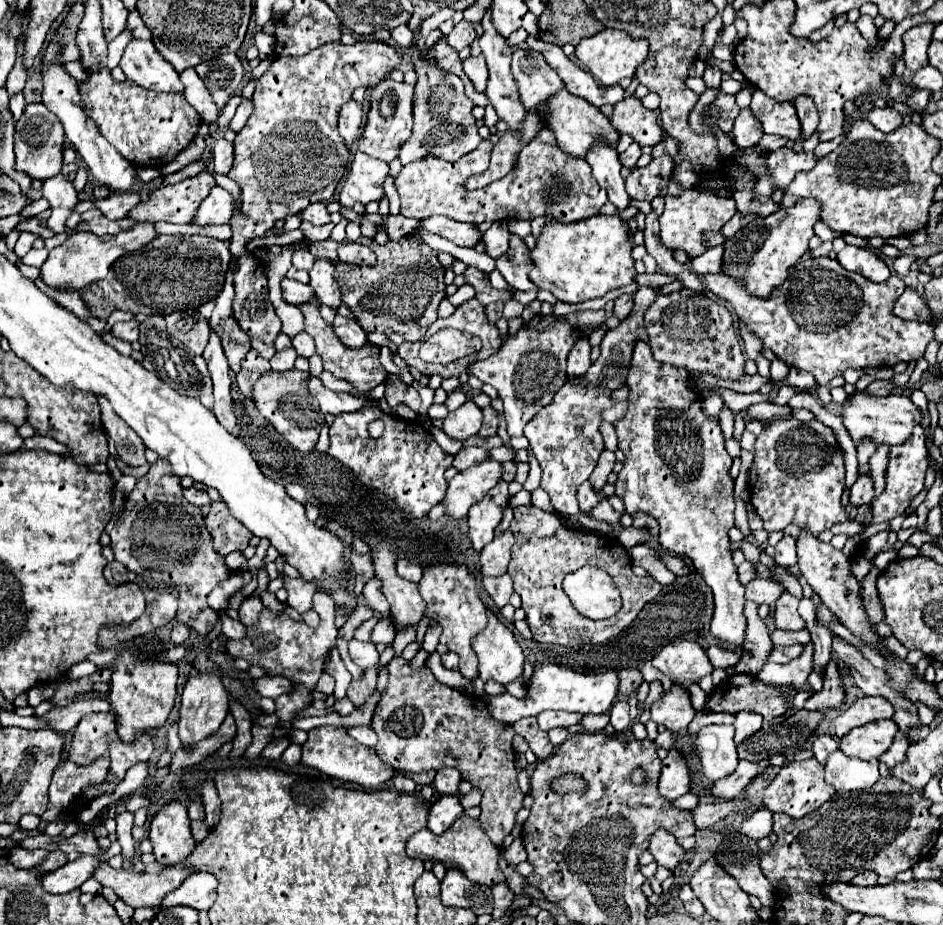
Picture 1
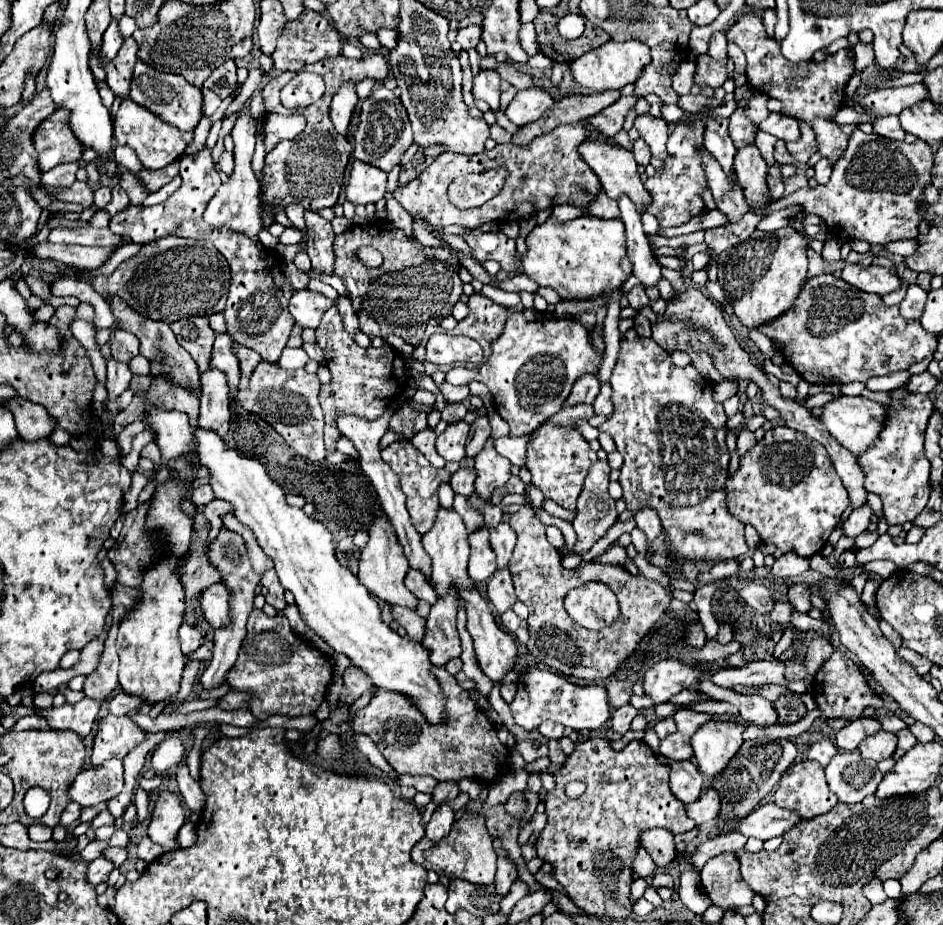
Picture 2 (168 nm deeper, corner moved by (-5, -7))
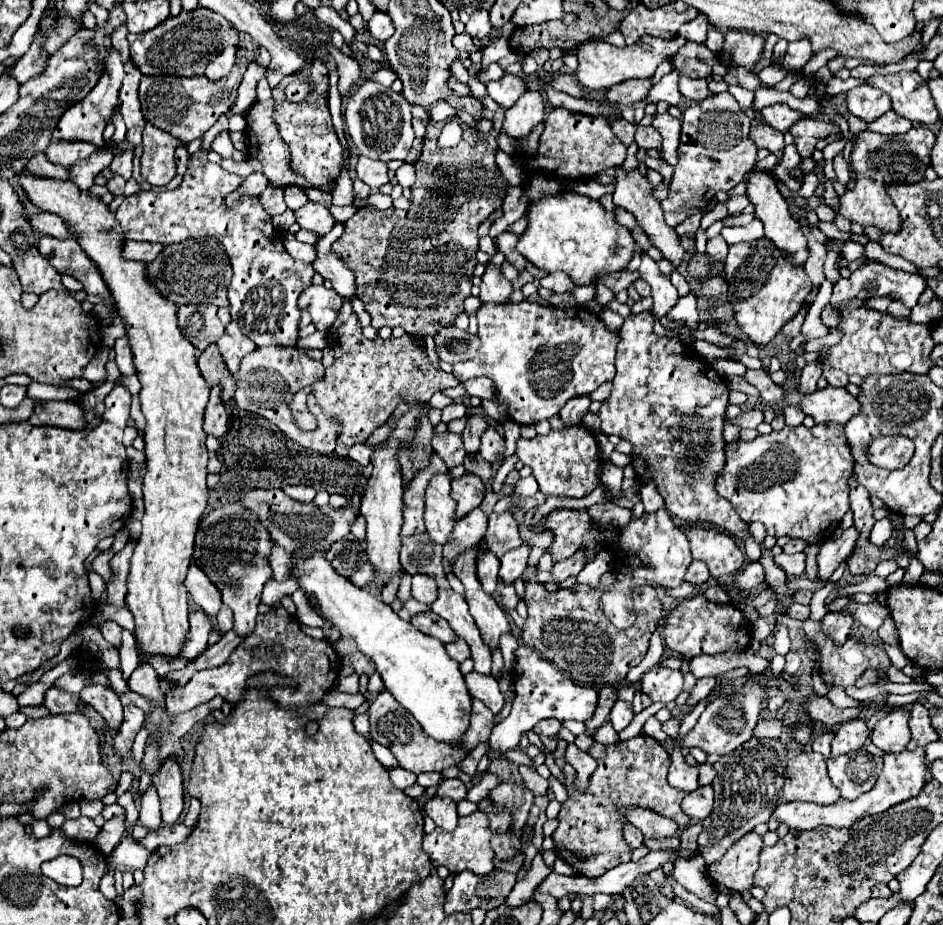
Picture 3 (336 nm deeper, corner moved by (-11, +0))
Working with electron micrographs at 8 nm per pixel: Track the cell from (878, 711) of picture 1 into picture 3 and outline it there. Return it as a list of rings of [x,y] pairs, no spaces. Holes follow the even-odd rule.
[[[862,717],[842,723],[832,741],[832,755],[838,757],[838,755],[850,753],[850,751],[858,751],[866,743],[868,735],[870,735],[870,729],[866,725],[866,719],[862,719]]]

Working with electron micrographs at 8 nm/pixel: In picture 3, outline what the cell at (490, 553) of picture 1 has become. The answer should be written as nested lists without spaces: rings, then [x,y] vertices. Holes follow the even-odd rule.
[[[506,511],[502,515],[492,513],[488,521],[488,533],[484,537],[486,545],[490,551],[494,551],[496,557],[502,557],[510,549],[518,549],[522,545],[520,533],[518,533],[518,523],[514,521],[512,513]]]

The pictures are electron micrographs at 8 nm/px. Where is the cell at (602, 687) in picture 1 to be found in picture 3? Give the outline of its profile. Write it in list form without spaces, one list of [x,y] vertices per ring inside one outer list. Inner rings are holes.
[[[520,645],[516,651],[516,657],[518,657],[518,663],[512,671],[514,693],[516,693],[512,711],[504,721],[500,721],[492,729],[492,735],[490,735],[490,747],[500,753],[516,747],[520,741],[520,735],[530,731],[540,719],[554,717],[554,719],[562,719],[562,721],[566,721],[566,719],[588,721],[590,715],[594,715],[594,711],[598,707],[598,691],[594,687],[576,685],[566,673],[556,669],[532,647]]]

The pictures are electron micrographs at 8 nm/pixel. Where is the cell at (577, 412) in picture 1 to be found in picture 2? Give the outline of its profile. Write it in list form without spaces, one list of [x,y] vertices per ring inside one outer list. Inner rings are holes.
[[[564,406],[556,418],[550,418],[544,426],[540,426],[528,442],[526,452],[526,468],[532,474],[532,484],[542,490],[542,494],[548,500],[554,500],[558,506],[576,510],[576,500],[582,492],[584,478],[588,474],[588,468],[598,460],[596,452],[590,448],[590,444],[580,436],[580,432],[574,430],[574,422],[580,418],[592,418],[594,410],[592,406]]]

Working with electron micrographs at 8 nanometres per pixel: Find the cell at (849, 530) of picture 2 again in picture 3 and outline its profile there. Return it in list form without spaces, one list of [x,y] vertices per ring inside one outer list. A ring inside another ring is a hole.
[[[852,525],[850,529],[844,531],[844,535],[836,541],[826,541],[820,545],[820,553],[818,553],[818,579],[828,579],[838,565],[854,551],[854,543],[858,541],[858,529]]]

